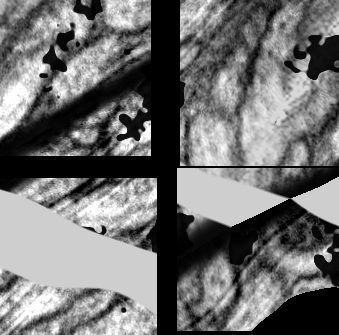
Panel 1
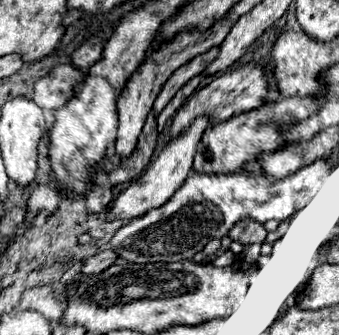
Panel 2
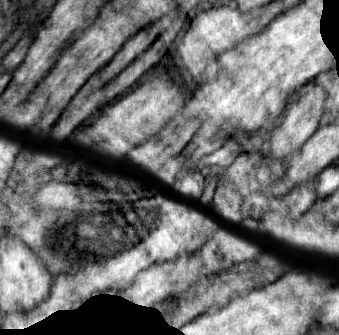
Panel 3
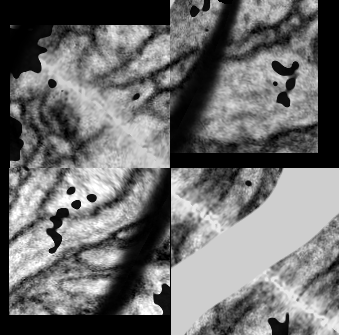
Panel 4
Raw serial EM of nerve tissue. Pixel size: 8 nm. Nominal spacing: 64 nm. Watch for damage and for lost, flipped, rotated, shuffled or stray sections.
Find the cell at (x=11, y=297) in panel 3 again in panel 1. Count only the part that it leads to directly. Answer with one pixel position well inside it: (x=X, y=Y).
(x=220, y=285)

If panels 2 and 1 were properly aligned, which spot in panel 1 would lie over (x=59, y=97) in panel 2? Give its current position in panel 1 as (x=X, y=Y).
(x=240, y=86)

